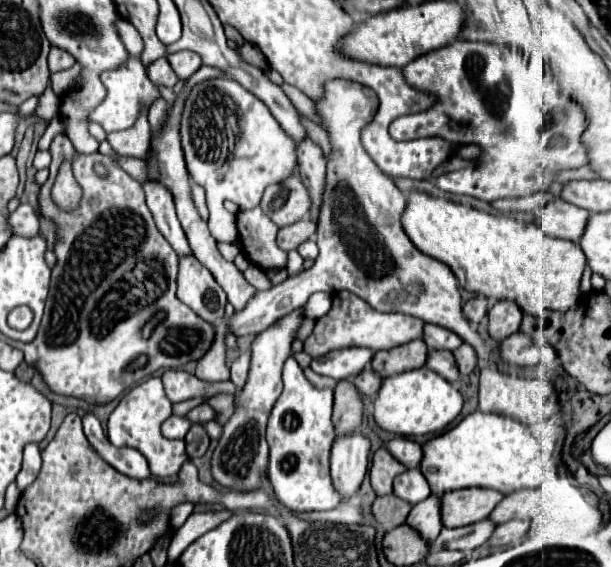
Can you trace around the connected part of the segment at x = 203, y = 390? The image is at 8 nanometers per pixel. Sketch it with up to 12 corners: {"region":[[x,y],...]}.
{"region":[[166,370],[162,382],[172,402],[234,395],[235,385],[200,382],[184,370]]}

